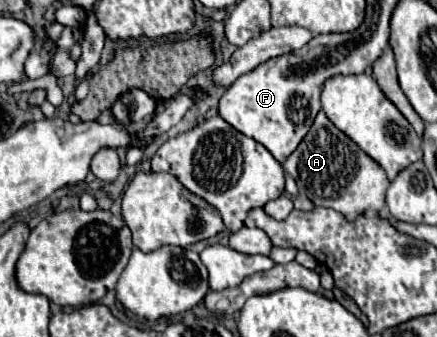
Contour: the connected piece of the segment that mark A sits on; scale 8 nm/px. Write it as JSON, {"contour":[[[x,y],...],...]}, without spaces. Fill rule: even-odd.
{"contour":[[[325,112],[317,114],[311,130],[297,150],[283,162],[283,168],[295,178],[299,190],[315,206],[339,210],[345,218],[355,218],[367,210],[381,212],[385,208],[385,192],[389,188],[385,170],[347,134],[335,128]]]}

